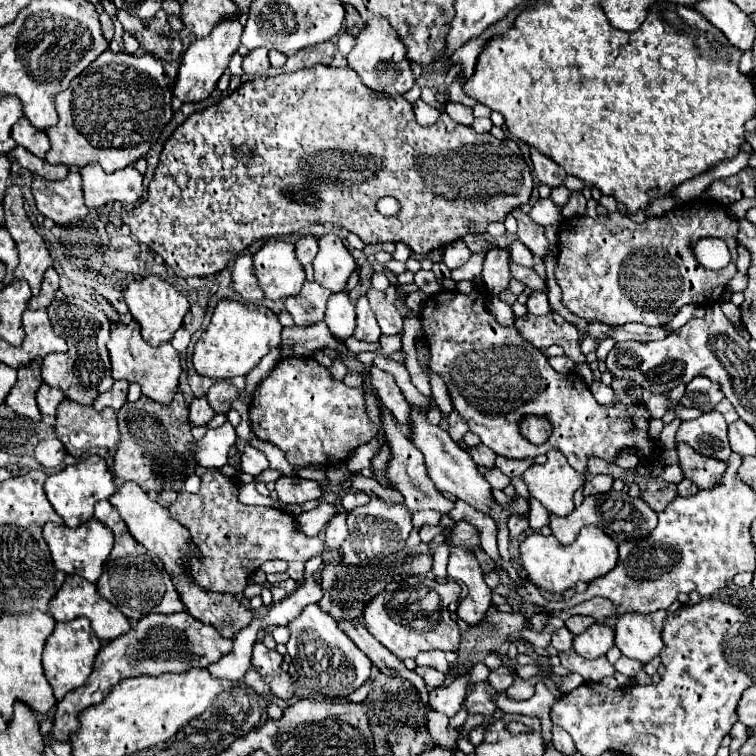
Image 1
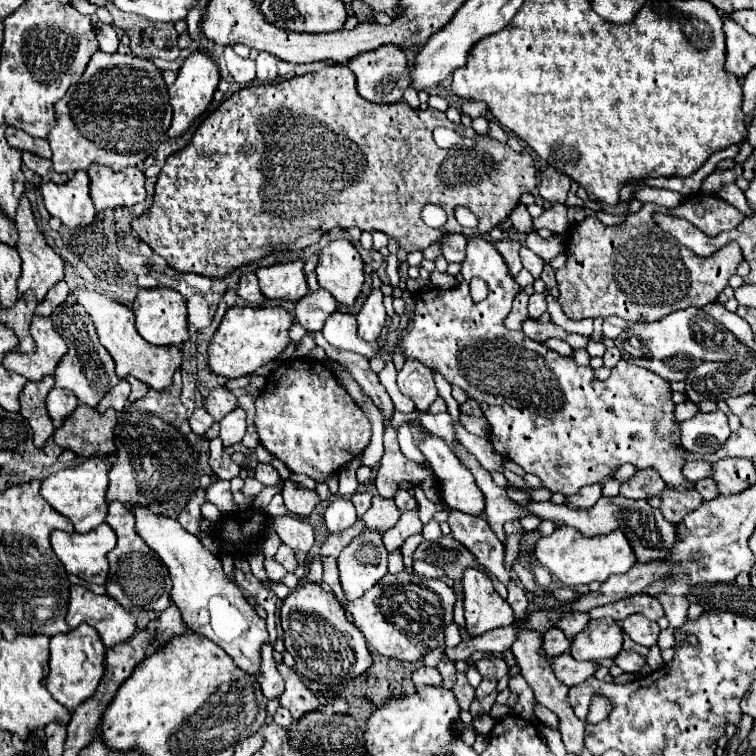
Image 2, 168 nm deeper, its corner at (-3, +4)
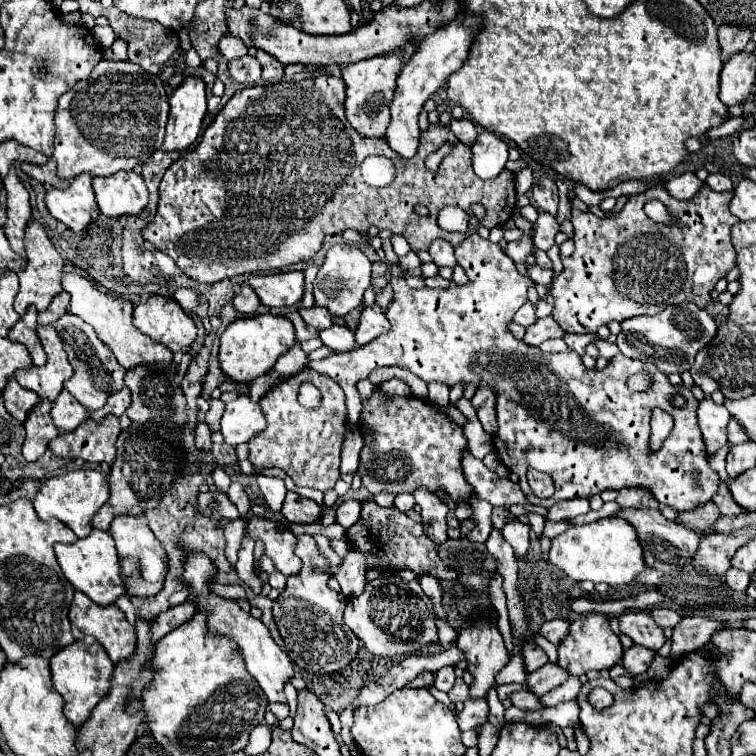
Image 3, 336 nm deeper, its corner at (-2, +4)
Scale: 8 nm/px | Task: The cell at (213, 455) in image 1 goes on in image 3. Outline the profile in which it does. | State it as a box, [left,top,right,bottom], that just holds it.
[221,394,267,446]

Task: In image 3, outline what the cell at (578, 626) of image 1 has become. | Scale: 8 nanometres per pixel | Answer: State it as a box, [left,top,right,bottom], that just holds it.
[537,618,569,644]

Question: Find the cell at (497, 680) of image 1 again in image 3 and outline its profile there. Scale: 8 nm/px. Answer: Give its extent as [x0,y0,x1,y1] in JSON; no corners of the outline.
[457,698,489,730]

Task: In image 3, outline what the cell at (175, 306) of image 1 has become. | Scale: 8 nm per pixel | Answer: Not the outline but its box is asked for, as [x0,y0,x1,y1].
[133,296,197,352]

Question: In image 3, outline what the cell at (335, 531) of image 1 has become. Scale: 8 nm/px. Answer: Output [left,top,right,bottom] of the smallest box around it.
[337,500,361,528]

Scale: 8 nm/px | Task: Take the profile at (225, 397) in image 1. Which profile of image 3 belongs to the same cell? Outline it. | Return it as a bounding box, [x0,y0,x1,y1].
[205,400,225,432]

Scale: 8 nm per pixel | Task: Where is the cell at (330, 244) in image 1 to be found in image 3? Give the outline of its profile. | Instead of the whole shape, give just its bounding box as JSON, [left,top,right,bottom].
[313,244,371,316]

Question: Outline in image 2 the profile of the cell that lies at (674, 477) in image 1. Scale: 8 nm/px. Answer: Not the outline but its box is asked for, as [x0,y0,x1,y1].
[684,462,710,482]

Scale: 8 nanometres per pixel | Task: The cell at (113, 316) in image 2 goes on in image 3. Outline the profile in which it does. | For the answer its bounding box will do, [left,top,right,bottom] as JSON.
[61,272,173,368]

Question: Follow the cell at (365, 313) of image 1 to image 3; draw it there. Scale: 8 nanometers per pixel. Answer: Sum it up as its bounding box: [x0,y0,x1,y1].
[355,304,391,346]

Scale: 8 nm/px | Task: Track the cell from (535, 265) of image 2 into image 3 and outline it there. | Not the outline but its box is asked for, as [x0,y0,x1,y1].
[527,264,553,286]

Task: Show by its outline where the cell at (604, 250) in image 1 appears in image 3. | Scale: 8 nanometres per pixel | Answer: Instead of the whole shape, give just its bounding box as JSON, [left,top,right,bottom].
[551,184,737,334]

